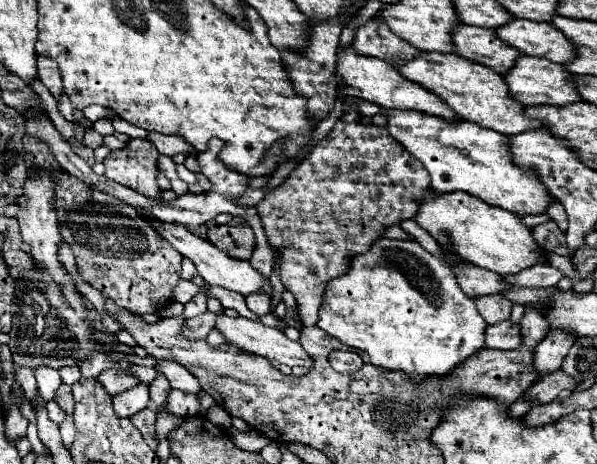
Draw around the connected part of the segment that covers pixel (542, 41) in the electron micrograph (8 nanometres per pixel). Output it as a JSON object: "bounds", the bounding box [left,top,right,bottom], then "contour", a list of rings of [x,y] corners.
{"bounds":[496,18,574,64],"contour":[[[514,18],[504,28],[498,28],[496,34],[526,56],[538,56],[558,64],[566,64],[574,56],[574,44],[548,22]]]}

